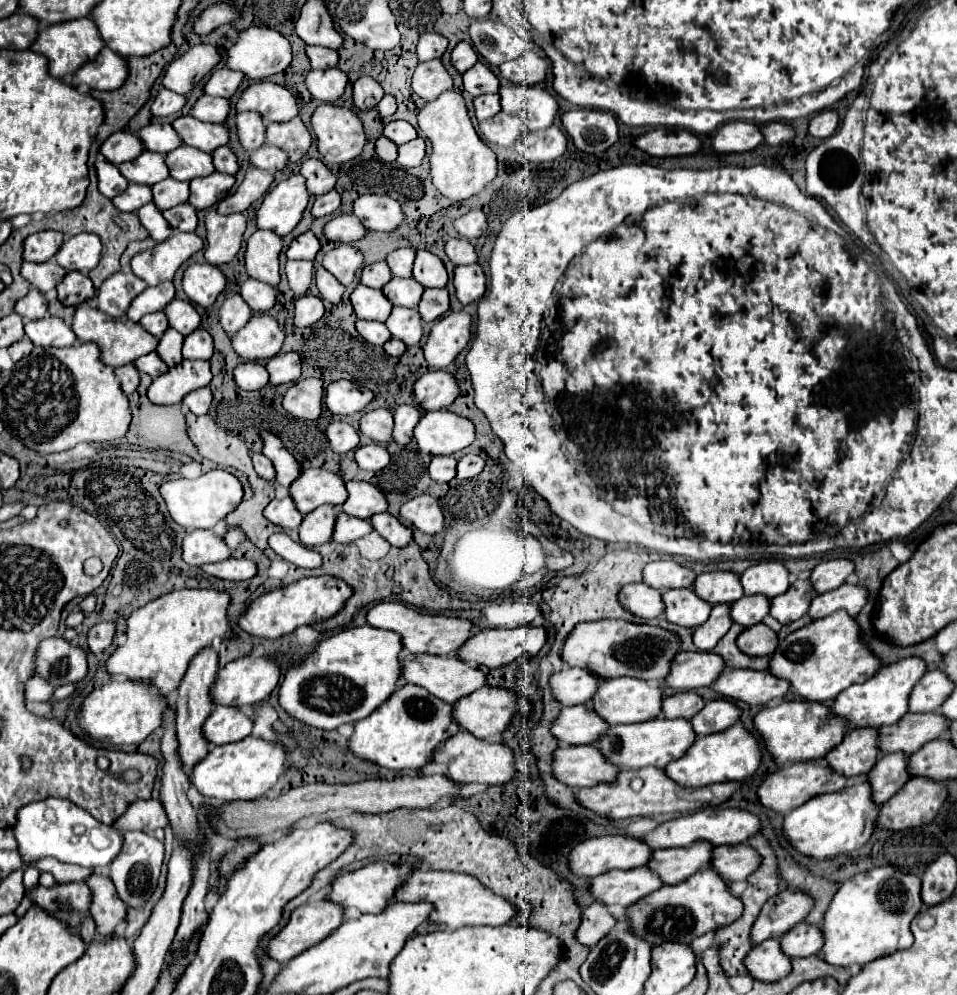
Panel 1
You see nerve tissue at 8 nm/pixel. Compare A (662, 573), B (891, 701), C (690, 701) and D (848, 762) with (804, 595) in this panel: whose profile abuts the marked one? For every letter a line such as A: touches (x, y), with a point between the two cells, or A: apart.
A: apart
B: apart
C: apart
D: apart

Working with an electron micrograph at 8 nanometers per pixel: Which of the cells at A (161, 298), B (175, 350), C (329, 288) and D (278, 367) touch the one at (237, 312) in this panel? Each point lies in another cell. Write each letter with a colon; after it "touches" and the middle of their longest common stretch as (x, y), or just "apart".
A: apart
B: apart
C: apart
D: apart

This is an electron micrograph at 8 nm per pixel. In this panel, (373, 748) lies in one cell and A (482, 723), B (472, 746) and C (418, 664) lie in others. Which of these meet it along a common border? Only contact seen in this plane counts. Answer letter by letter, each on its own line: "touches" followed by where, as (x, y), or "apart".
A: touches (454, 718)
B: touches (443, 743)
C: touches (428, 691)

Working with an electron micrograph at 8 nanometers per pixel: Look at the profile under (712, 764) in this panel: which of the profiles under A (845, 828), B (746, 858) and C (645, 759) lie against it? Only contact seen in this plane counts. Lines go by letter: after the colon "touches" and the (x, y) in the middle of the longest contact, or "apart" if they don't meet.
A: apart
B: apart
C: touches (684, 754)

